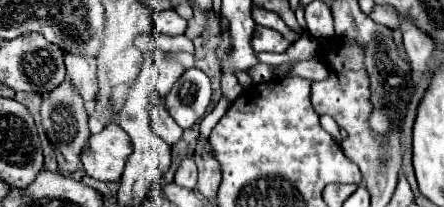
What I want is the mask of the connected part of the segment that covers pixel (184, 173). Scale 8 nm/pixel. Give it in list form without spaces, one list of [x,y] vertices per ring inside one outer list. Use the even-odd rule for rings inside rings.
[[[187,156],[181,162],[181,166],[179,166],[177,174],[175,174],[175,184],[183,186],[187,190],[195,190],[195,184],[197,184],[197,166],[195,166],[193,156]]]

